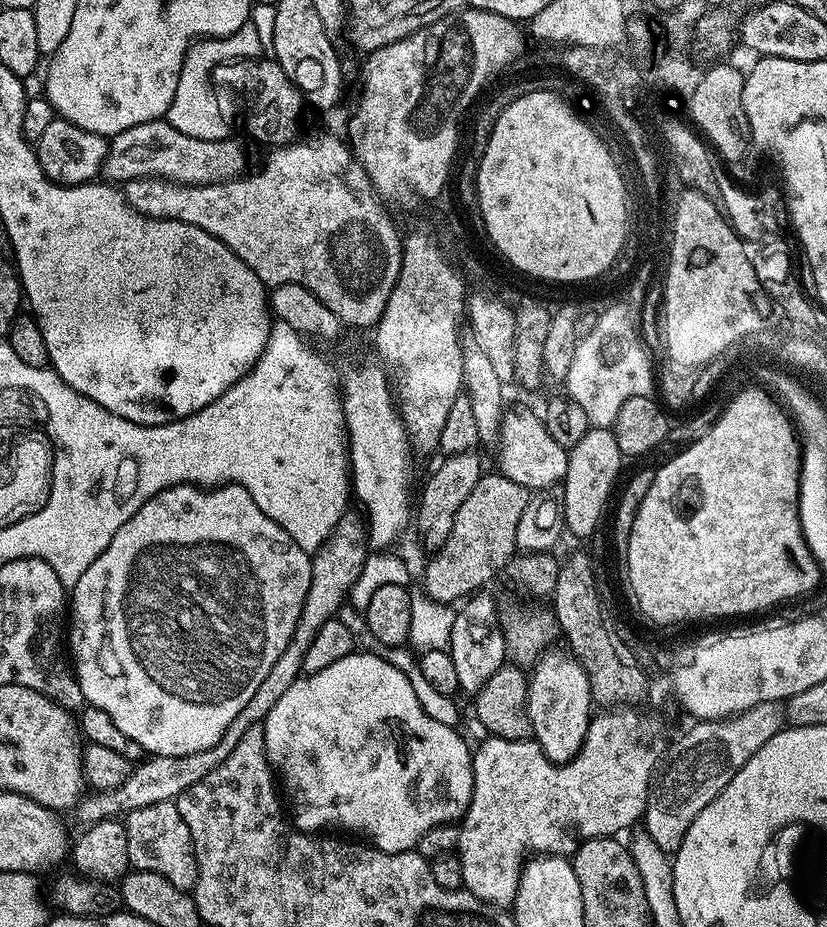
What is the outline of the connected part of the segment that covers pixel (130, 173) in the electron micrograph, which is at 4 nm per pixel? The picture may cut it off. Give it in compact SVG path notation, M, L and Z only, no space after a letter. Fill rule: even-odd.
M163 119L142 122L142 126L130 126L130 130L122 130L122 134L111 137L102 176L108 182L127 182L143 176L159 176L161 180L174 180L179 184L214 184L237 177L245 171L243 168L244 148L236 138L190 138L190 134L174 130L174 126Z

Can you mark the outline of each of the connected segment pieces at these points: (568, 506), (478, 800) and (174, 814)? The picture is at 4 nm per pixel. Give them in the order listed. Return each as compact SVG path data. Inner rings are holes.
M589 427L586 434L573 448L568 449L568 469L562 481L564 496L564 527L576 536L588 536L596 527L601 527L601 507L604 506L605 492L613 477L622 475L622 457L618 438L612 428Z
M616 706L611 710L604 710L601 714L593 715L592 721L588 724L588 733L584 739L584 745L580 748L578 755L569 764L552 764L546 758L546 754L540 747L536 745L535 739L529 738L526 740L507 740L506 738L498 738L497 736L488 736L484 738L484 741L480 744L480 749L475 749L472 752L472 804L468 807L468 811L464 813L462 817L462 823L460 824L460 847L458 849L458 855L460 861L462 862L462 878L464 879L464 888L467 891L473 892L474 895L480 900L485 900L487 904L495 904L497 906L508 906L515 901L516 891L518 890L518 882L520 881L520 871L523 870L526 863L526 857L529 854L547 854L549 856L562 856L565 858L571 857L572 853L580 847L581 844L586 840L593 840L594 838L602 838L603 836L611 836L613 838L619 837L621 834L619 832L624 832L627 830L631 824L639 825L644 819L644 811L648 806L648 790L652 787L652 781L654 779L654 773L657 771L658 765L663 761L669 747L670 739L668 740L668 732L664 729L664 724L655 716L652 712L639 712L639 707L636 706Z
M175 800L154 802L154 806L142 806L142 810L127 813L123 821L126 830L129 865L137 872L162 874L174 886L191 890L198 878L198 862L190 838L190 826L182 822Z

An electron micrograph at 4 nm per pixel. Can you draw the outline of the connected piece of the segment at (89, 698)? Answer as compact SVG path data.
M176 484L172 488L162 490L154 498L150 498L110 538L110 546L90 562L90 570L78 578L78 582L70 590L70 627L66 632L66 640L70 645L70 660L74 665L76 677L80 680L82 694L91 707L106 710L114 721L114 726L122 730L122 734L134 738L145 753L152 756L181 756L182 754L198 754L198 750L210 750L222 734L226 734L226 726L238 718L242 706L250 702L254 690L262 686L266 674L270 674L274 662L282 658L292 640L294 630L304 617L304 603L308 600L308 591L312 585L312 556L278 522L266 518L262 510L258 510L258 502L250 498L250 494L241 484L222 484L205 491L195 484Z

